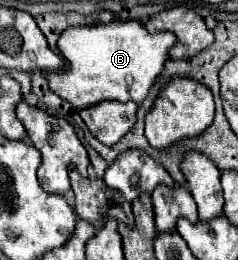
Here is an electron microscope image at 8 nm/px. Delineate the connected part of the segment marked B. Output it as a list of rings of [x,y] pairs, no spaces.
[[[111,21],[107,25],[67,29],[59,37],[57,47],[69,61],[69,69],[59,75],[47,73],[49,87],[79,111],[103,101],[133,101],[141,105],[163,73],[175,41],[171,31],[147,33],[139,21]]]

